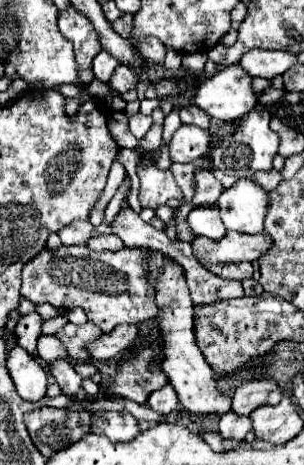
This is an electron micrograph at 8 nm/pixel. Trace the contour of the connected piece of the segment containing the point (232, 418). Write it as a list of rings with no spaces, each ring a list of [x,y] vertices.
[[[226,412],[220,416],[220,434],[222,438],[234,438],[234,440],[244,440],[252,428],[252,422],[248,416],[240,416],[234,412]]]

